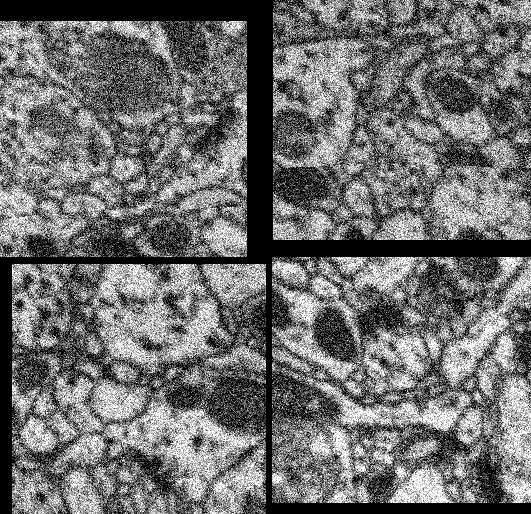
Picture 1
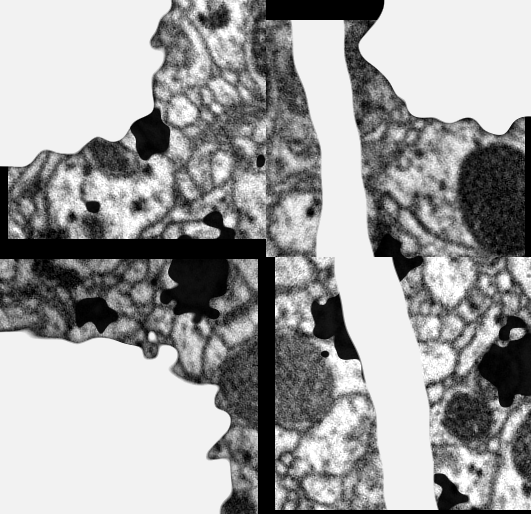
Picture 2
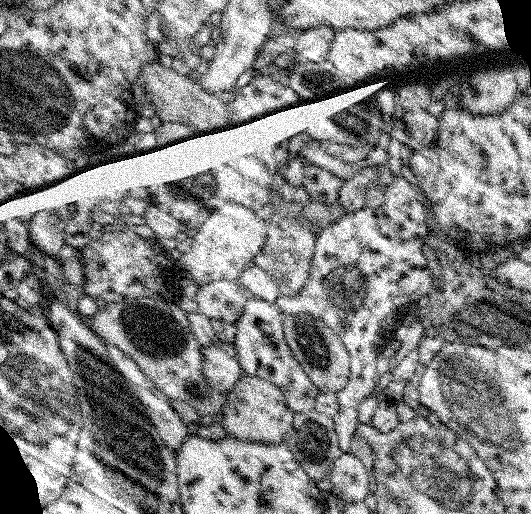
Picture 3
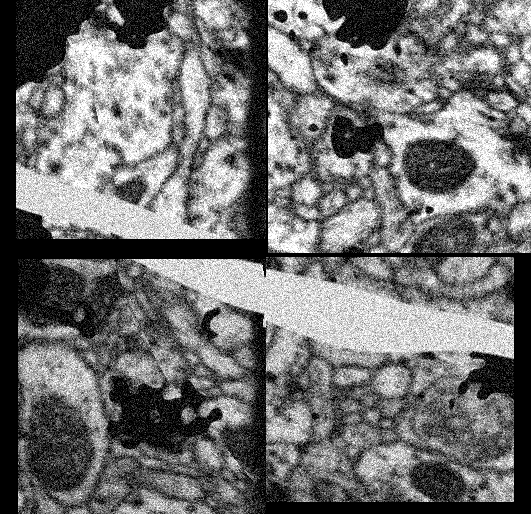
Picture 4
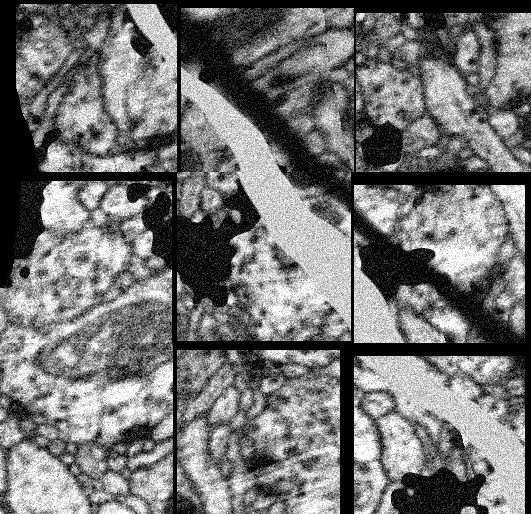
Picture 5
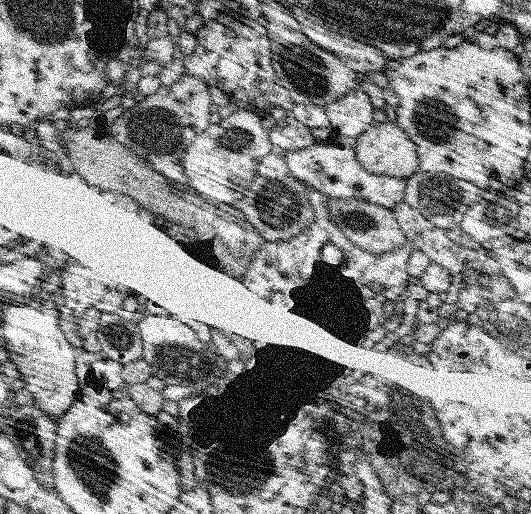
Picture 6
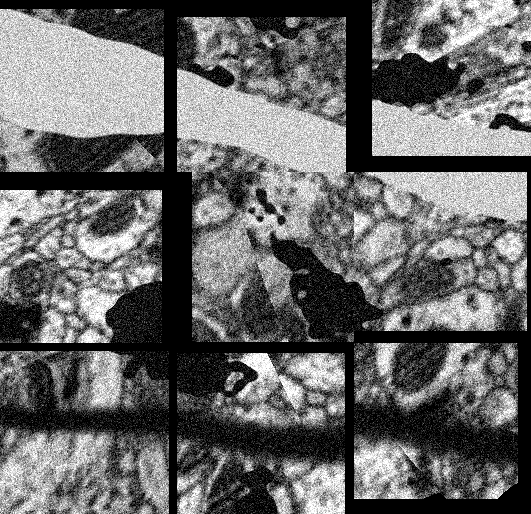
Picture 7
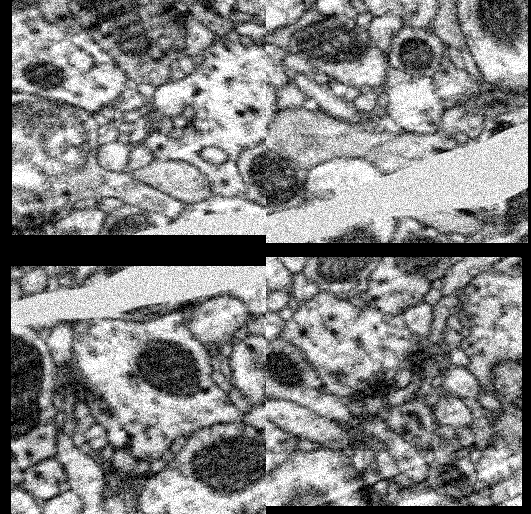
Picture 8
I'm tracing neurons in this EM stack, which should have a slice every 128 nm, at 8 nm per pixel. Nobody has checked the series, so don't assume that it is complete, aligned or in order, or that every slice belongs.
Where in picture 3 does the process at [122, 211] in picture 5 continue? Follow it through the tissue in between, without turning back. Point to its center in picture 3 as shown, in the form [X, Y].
[350, 480]

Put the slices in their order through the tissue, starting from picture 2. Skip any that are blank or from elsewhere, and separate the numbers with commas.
2, 7, 4, 8, 6, 3, 1, 5

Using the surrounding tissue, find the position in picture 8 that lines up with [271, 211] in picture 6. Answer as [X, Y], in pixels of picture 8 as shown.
[278, 172]

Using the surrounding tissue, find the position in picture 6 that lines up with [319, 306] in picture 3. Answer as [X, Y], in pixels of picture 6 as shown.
[311, 232]

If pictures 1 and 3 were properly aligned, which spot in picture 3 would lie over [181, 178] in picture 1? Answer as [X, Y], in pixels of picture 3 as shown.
[360, 372]

